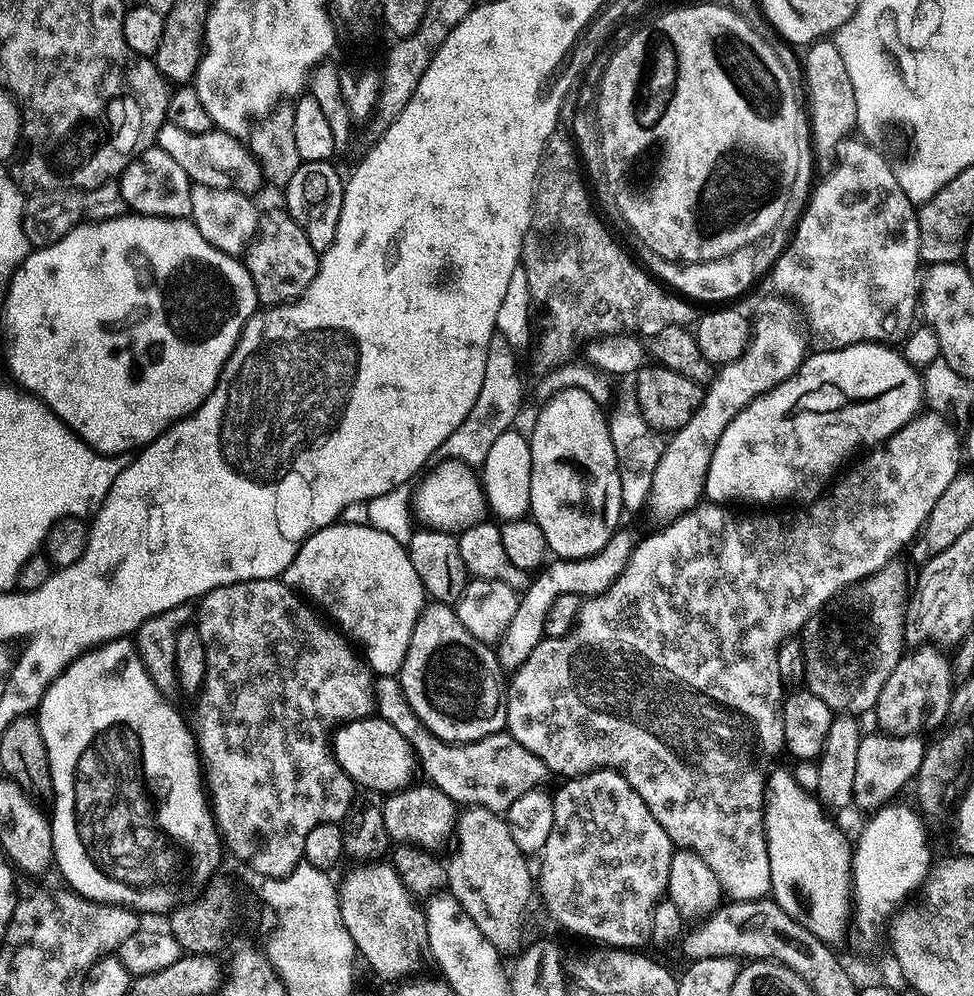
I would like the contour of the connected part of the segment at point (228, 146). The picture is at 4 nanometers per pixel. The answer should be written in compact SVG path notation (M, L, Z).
M165 122L156 135L155 147L161 148L186 170L193 185L255 194L262 188L260 164L237 137L213 130L206 134L190 134L179 126Z

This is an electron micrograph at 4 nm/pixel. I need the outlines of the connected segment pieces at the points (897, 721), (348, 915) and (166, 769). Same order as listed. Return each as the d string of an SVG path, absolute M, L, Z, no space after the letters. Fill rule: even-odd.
M931 643L921 644L924 645L913 652L912 649L905 651L898 666L894 666L890 678L886 678L882 694L878 694L874 717L884 727L881 729L889 735L915 735L924 730L924 724L939 729L949 719L954 689L952 661L947 655L944 657L938 649L931 648L928 645Z
M360 862L344 877L339 877L340 913L346 930L350 930L350 938L354 942L359 959L364 960L384 980L396 980L407 977L420 962L420 951L428 947L426 934L426 918L423 907L414 899L408 887L398 878L398 874L388 862Z
M121 638L118 640L111 640L109 644L97 644L95 648L91 648L89 652L83 652L79 658L72 660L68 663L66 667L58 673L56 677L52 679L52 684L49 685L44 691L44 696L40 699L40 706L38 709L38 719L40 721L40 733L42 734L42 742L46 748L46 754L49 758L55 757L56 752L65 752L68 757L65 758L64 764L59 764L59 762L53 763L52 766L52 798L50 807L52 807L52 812L50 811L50 823L52 825L52 854L54 857L55 867L58 869L60 867L60 872L64 875L64 880L71 891L77 892L78 895L86 897L88 900L97 900L100 904L122 904L133 910L139 910L141 913L147 914L147 912L161 912L161 914L167 913L169 910L176 907L178 901L181 899L180 891L184 888L184 879L192 880L195 876L208 876L212 872L212 867L216 864L216 840L218 844L217 835L214 833L214 826L212 823L211 813L208 811L204 792L200 783L198 784L198 776L200 777L200 760L198 757L198 746L194 737L193 729L190 727L186 721L180 717L180 712L175 708L174 705L168 701L169 697L165 693L160 691L160 687L156 685L155 682L150 678L150 674L146 670L146 666L142 662L142 658L138 654L135 643L131 639ZM111 728L121 728L122 731L128 732L128 736L132 740L120 740L116 744L116 752L100 752L100 744L108 744L112 740L112 736L108 731Z

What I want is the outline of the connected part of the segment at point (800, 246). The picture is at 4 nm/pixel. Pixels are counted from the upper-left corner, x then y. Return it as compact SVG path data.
M849 138L840 146L840 151L834 161L834 167L827 173L828 176L820 185L818 183L811 189L811 195L804 212L797 222L792 239L784 247L784 253L777 258L776 264L770 273L770 281L780 292L785 292L785 297L793 298L806 311L806 320L812 328L811 335L821 340L825 349L845 348L851 344L871 344L873 342L900 342L912 331L914 321L918 316L918 273L922 268L920 258L920 235L918 234L918 222L916 221L917 209L902 194L902 186L898 186L898 178L894 174L889 157L884 157L876 148L871 148L869 141L864 138Z

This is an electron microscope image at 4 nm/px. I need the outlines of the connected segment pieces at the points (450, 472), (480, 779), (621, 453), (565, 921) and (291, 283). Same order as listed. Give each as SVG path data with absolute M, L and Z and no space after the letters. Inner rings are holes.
M445 459L443 463L438 465L434 473L427 473L421 484L417 494L415 491L412 508L416 517L417 516L422 520L420 521L425 527L429 527L435 531L450 532L453 534L459 533L468 529L474 524L479 524L483 521L484 512L487 513L487 501L484 498L484 491L481 484L481 481L474 476L475 471L468 467L467 465L461 463L459 460L449 460Z
M396 676L375 677L374 712L379 719L390 722L390 726L394 726L394 730L398 730L398 734L402 734L402 738L410 745L413 755L416 756L419 771L421 773L424 771L428 775L425 776L427 783L433 784L438 790L442 790L442 794L446 794L451 800L456 801L457 805L475 806L504 814L522 794L536 788L541 783L540 779L549 775L547 766L537 756L530 754L530 750L526 750L526 746L522 746L522 742L515 740L507 730L490 734L486 738L476 740L473 744L448 744L444 740L439 740L416 717L410 702L406 702L406 694Z
M631 391L620 396L620 409L607 419L610 442L614 442L614 454L618 462L618 478L622 486L622 509L625 513L636 512L649 503L654 486L654 470L662 459L665 437L651 428L636 407L636 398Z
M596 769L587 772L586 775L573 776L565 779L563 784L557 791L553 791L554 806L554 824L552 831L546 840L546 844L542 851L542 864L540 872L538 868L538 892L542 894L544 904L551 918L564 929L584 938L596 940L608 945L608 948L614 950L634 950L644 940L647 941L652 933L652 916L653 908L657 902L663 899L667 893L670 861L676 851L676 846L672 843L666 830L662 829L661 823L651 814L649 807L642 801L642 796L634 790L628 782L626 782L622 772L617 769Z
M287 210L272 212L259 221L259 232L246 250L246 267L256 287L256 299L264 306L287 305L300 299L314 282L320 256L310 246L302 226Z

